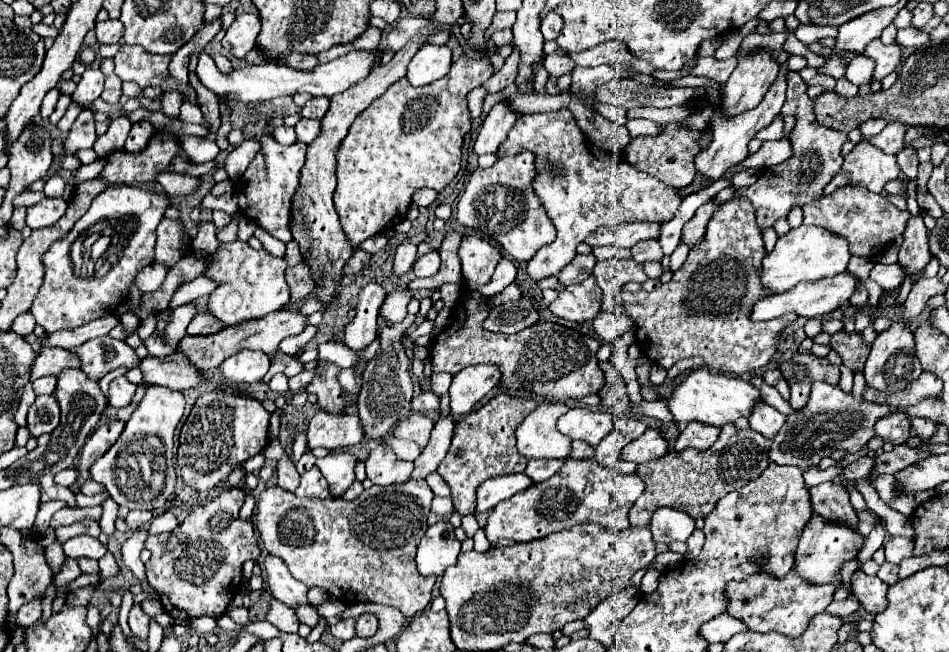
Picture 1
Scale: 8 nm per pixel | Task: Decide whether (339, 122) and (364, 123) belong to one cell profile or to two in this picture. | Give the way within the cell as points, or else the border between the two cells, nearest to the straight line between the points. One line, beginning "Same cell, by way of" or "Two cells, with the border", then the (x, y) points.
Two cells, with the border (338, 150), (342, 144), (342, 139), (348, 134), (354, 119), (364, 109), (369, 108), (374, 99), (377, 99)

